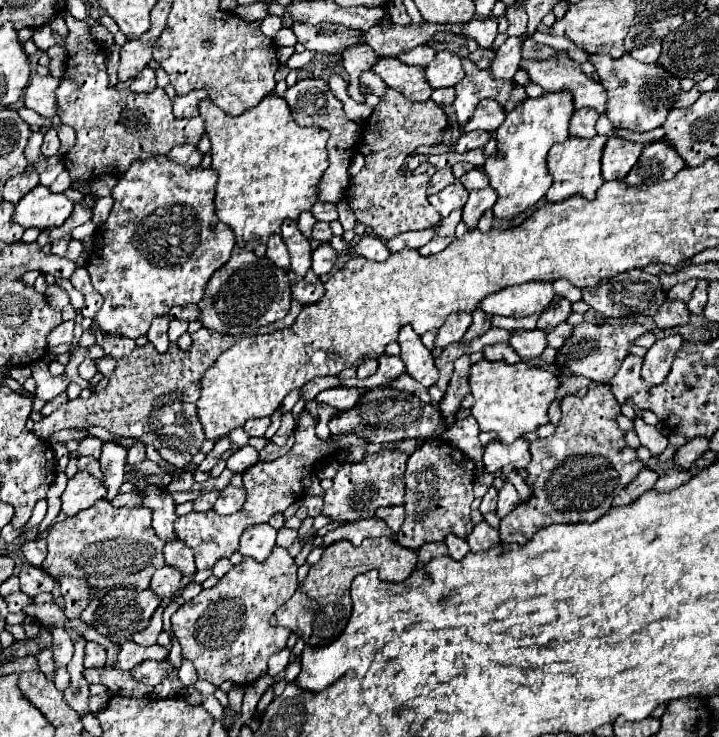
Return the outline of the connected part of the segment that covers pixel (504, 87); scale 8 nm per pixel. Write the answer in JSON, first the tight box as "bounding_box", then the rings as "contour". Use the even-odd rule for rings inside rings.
{"bounding_box":[454,57,514,125],"contour":[[[468,57],[462,59],[462,67],[464,67],[464,79],[454,87],[456,91],[456,99],[454,99],[454,109],[456,109],[456,117],[458,123],[464,125],[464,121],[468,121],[468,117],[472,115],[472,109],[486,97],[496,99],[500,105],[504,105],[514,89],[512,81],[502,81],[502,79],[494,79],[490,69],[480,69],[478,65],[474,65]]]}

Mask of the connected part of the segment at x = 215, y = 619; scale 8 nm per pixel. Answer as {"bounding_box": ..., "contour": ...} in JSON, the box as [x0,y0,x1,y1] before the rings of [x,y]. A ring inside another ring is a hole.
{"bounding_box":[172,547,298,687],"contour":[[[274,547],[270,557],[266,561],[256,561],[252,557],[244,557],[242,563],[234,565],[212,589],[204,589],[198,597],[184,603],[174,615],[172,615],[172,631],[178,637],[178,643],[182,645],[182,655],[190,659],[196,667],[198,679],[206,679],[220,687],[224,681],[234,681],[240,685],[250,685],[260,677],[268,675],[268,657],[278,653],[286,647],[286,639],[290,635],[288,629],[280,629],[270,625],[270,617],[274,611],[292,597],[292,593],[298,587],[296,579],[298,565],[288,555],[284,547]]]}

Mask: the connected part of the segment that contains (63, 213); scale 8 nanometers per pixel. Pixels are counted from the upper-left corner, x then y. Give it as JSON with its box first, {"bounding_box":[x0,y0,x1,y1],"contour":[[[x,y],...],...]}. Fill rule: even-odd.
{"bounding_box":[14,185,74,229],"contour":[[[36,185],[36,189],[28,191],[14,209],[14,223],[20,223],[24,229],[28,227],[58,227],[62,225],[74,209],[74,203],[64,193],[52,193],[44,185]]]}

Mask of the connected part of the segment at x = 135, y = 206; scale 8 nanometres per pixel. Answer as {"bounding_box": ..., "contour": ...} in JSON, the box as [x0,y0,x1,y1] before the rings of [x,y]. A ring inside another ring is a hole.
{"bounding_box":[86,157,234,339],"contour":[[[156,157],[156,161],[148,163],[136,161],[118,179],[112,189],[114,207],[108,221],[96,231],[86,267],[94,289],[104,297],[104,305],[96,313],[98,327],[104,333],[136,339],[148,333],[148,325],[154,317],[168,315],[172,307],[192,305],[202,299],[208,279],[230,259],[234,247],[232,231],[220,223],[214,213],[214,189],[216,173],[212,173],[212,169],[180,167],[166,157]]]}

